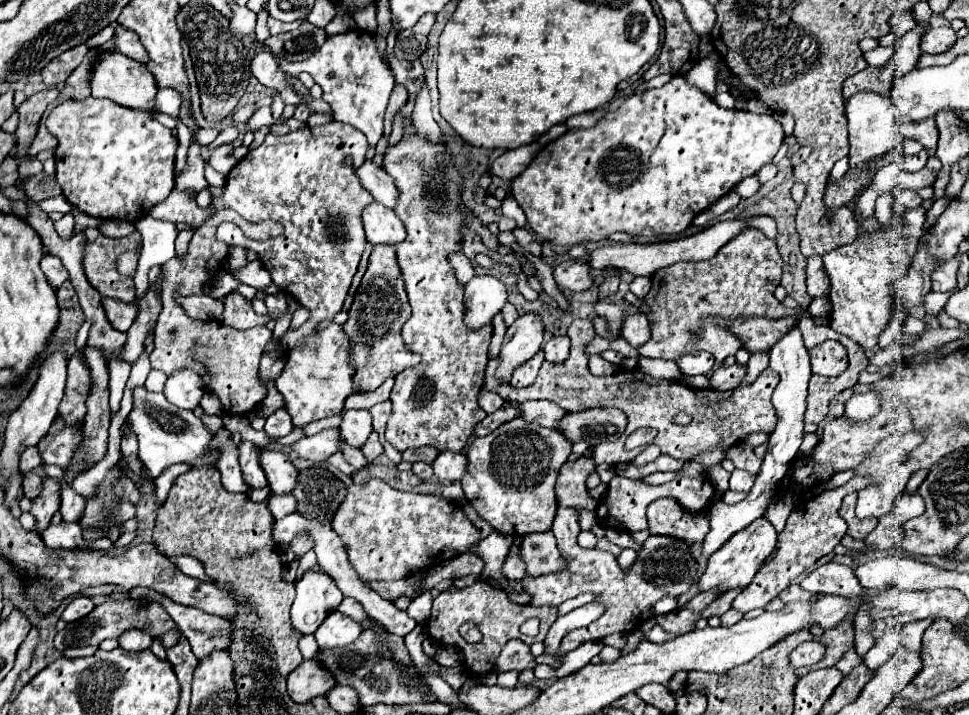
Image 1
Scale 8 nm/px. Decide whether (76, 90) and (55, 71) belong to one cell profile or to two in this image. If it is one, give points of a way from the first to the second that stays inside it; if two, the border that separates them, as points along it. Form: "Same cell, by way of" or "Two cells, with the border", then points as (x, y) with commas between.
Two cells, with the border (65, 82), (69, 75), (84, 62), (90, 48)

